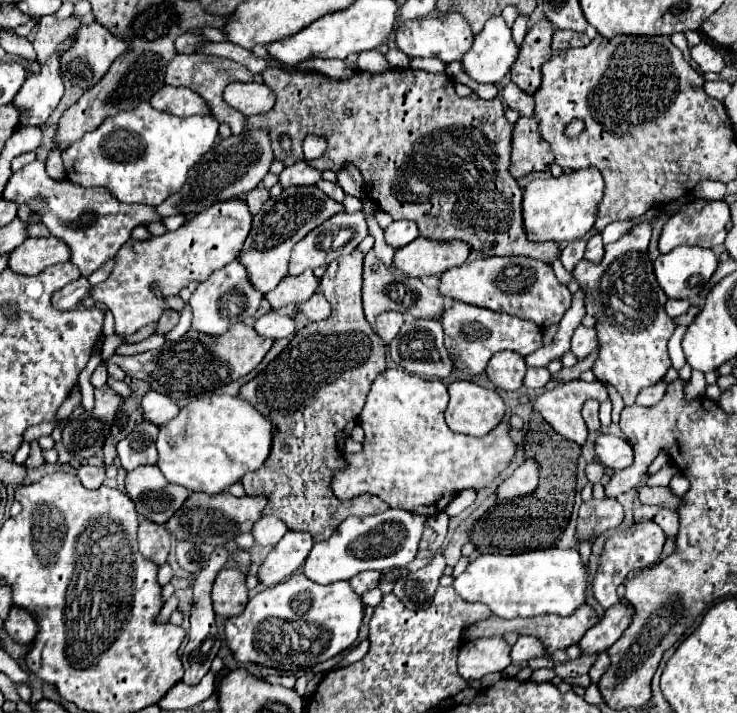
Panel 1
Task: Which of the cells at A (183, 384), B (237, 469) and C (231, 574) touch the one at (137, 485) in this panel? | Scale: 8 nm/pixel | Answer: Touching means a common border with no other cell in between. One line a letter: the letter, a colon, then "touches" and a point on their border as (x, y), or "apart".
A: apart
B: touches (170, 481)
C: apart

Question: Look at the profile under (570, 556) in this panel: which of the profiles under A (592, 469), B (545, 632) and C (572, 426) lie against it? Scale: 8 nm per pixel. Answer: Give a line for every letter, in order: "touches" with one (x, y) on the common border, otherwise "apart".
A: apart
B: touches (539, 614)
C: apart

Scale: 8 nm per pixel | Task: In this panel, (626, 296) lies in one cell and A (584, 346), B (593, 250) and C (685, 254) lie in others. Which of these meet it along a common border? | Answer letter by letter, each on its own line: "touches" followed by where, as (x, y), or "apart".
A: touches (597, 337)
B: touches (601, 258)
C: touches (657, 281)

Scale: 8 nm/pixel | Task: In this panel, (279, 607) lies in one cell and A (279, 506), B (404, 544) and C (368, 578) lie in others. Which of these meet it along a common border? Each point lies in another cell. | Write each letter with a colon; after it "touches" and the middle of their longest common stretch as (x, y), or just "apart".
A: apart
B: touches (322, 583)
C: touches (353, 588)

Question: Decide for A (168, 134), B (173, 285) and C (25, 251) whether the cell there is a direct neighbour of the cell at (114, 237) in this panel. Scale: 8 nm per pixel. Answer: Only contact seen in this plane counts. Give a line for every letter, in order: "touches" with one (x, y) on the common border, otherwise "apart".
A: touches (108, 194)
B: touches (121, 246)
C: touches (65, 243)

